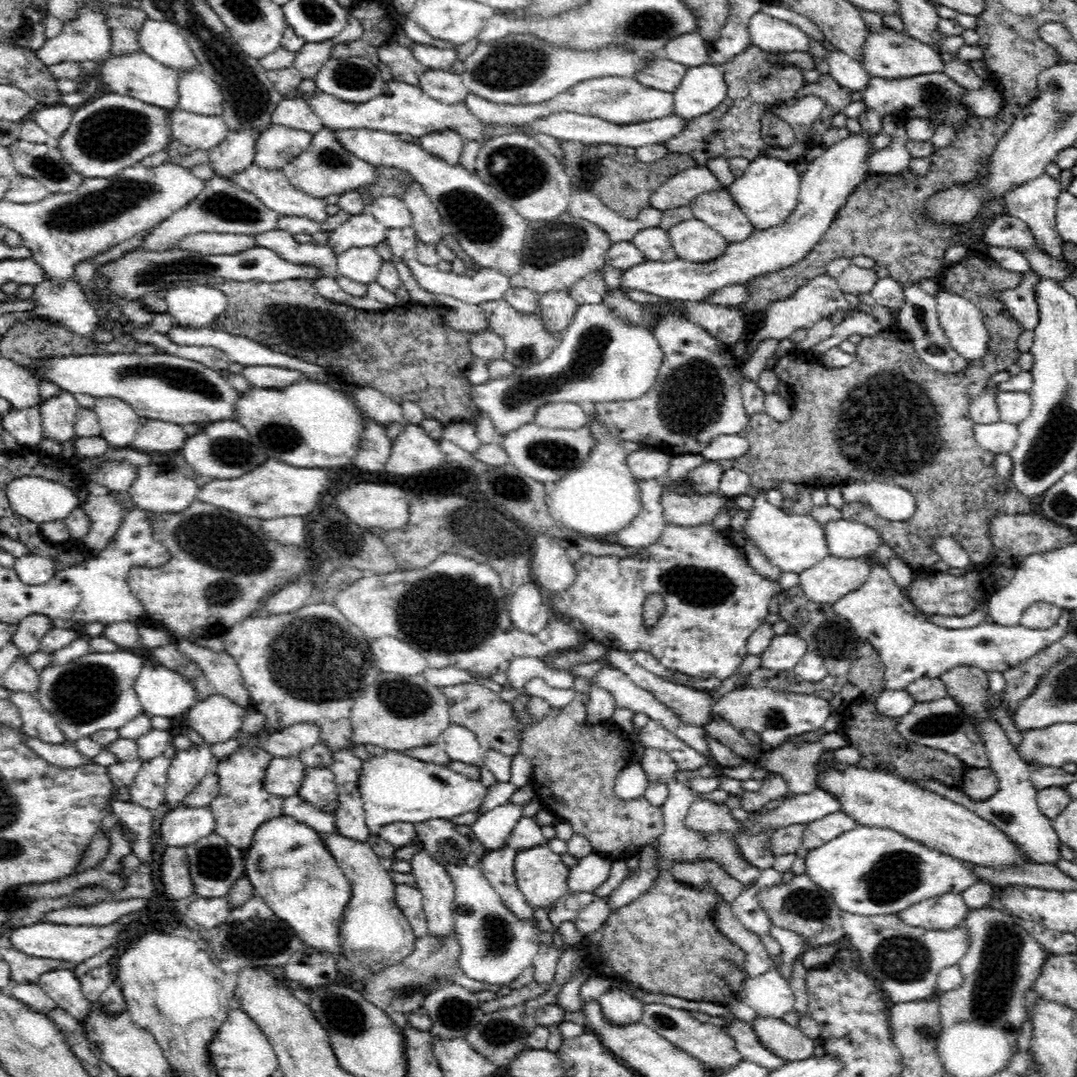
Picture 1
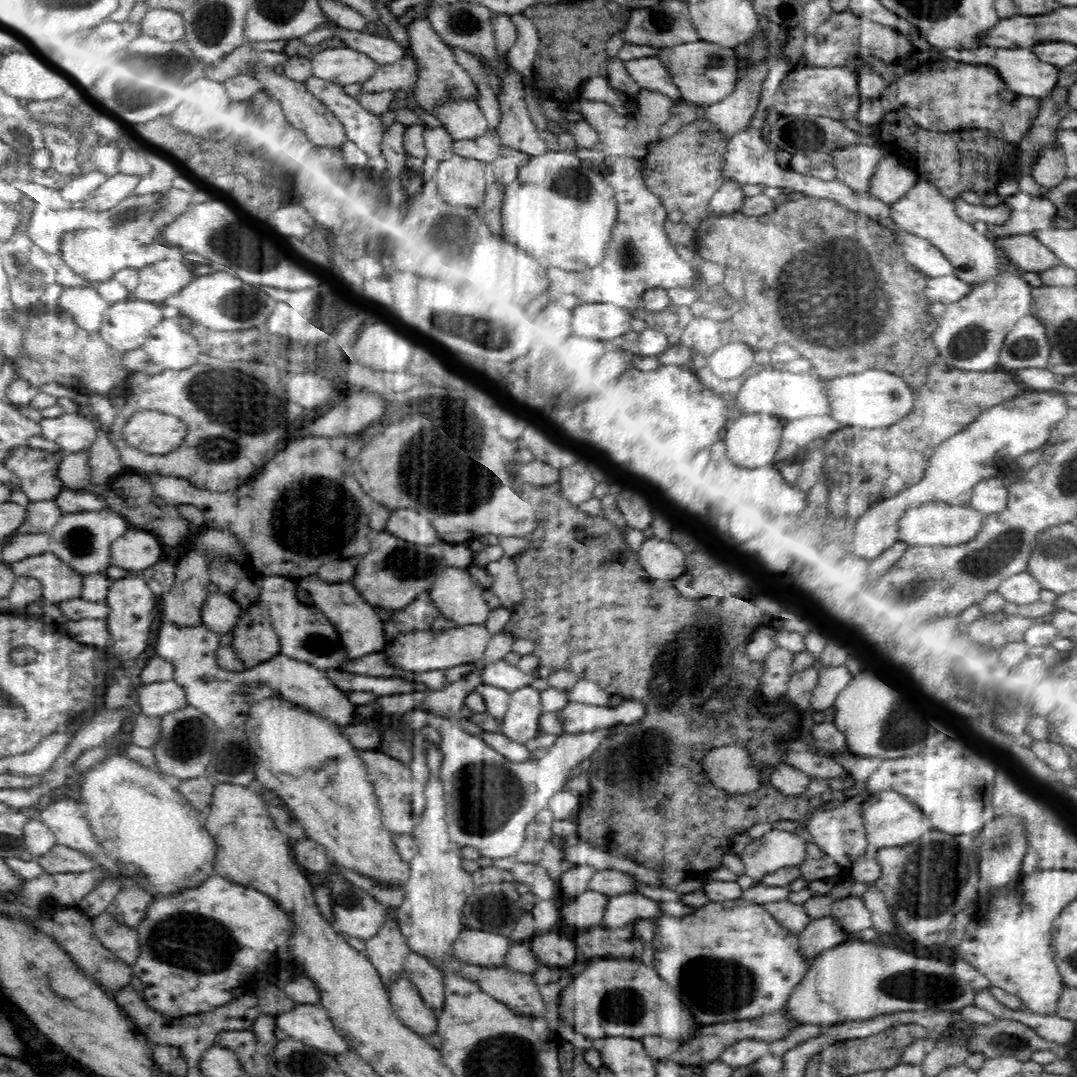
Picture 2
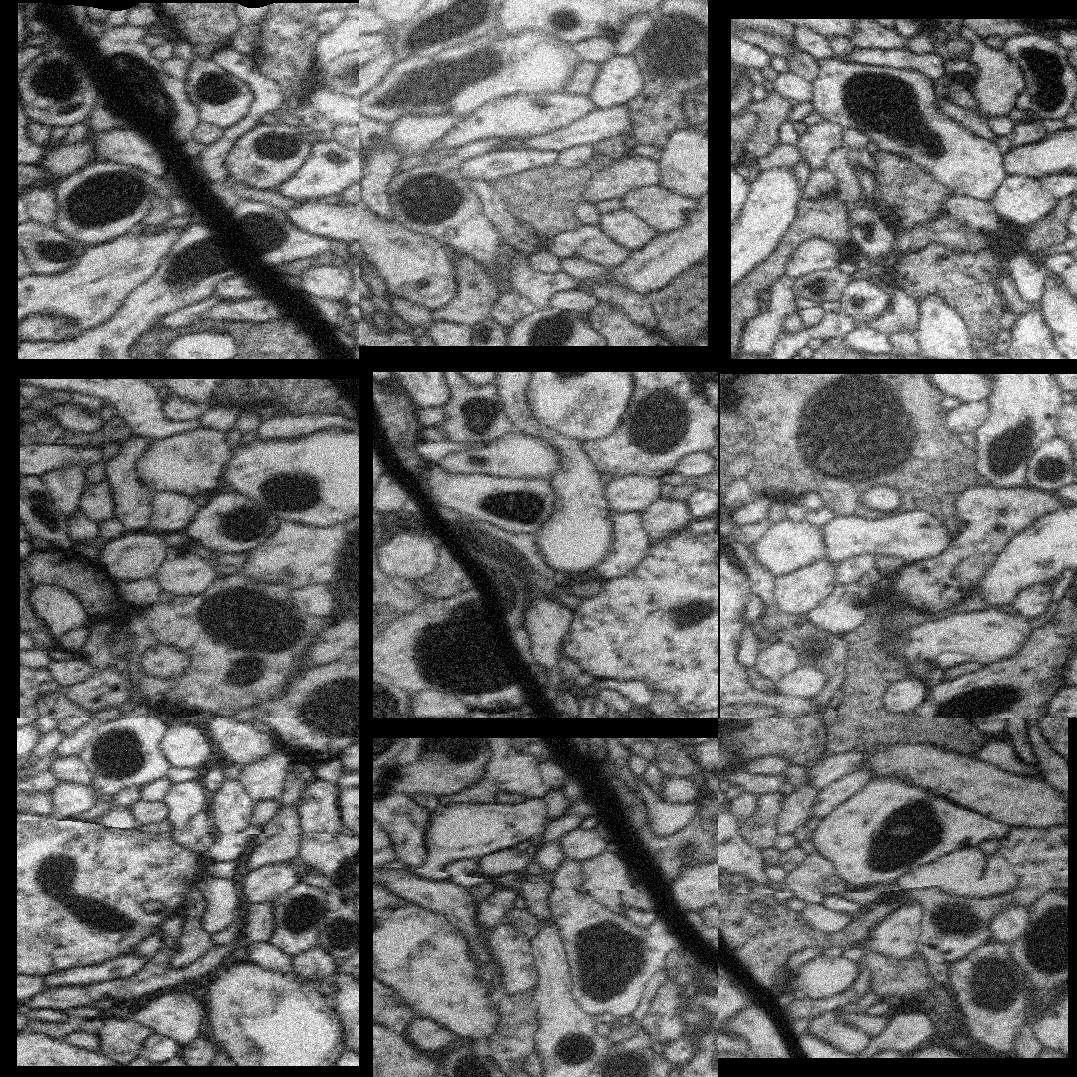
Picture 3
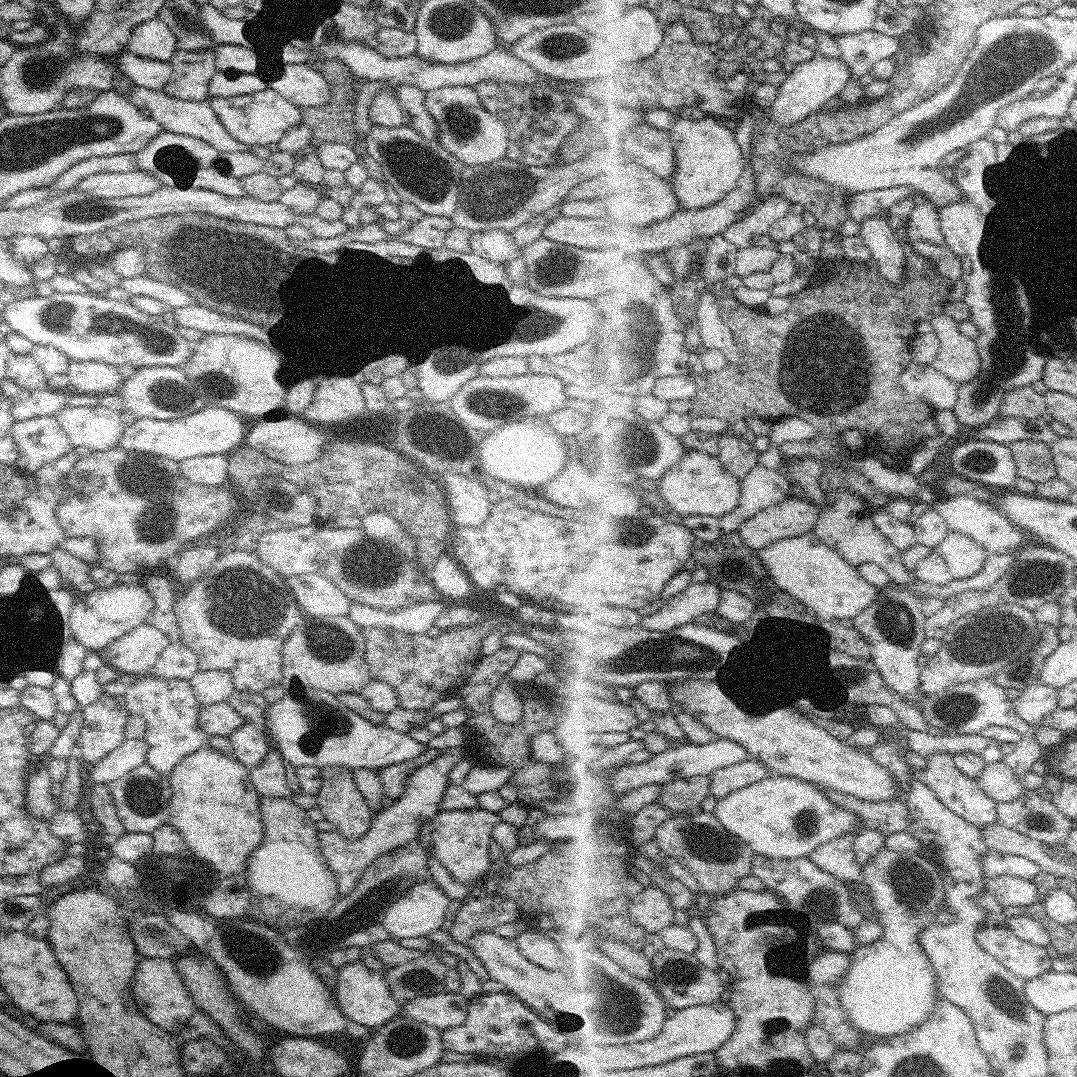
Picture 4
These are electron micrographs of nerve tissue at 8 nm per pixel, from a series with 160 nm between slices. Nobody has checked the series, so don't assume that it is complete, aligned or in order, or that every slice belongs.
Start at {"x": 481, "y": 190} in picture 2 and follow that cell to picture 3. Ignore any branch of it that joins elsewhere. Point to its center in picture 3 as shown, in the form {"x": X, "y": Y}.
{"x": 453, "y": 340}

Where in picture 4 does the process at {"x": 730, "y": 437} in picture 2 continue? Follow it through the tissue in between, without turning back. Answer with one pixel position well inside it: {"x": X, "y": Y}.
{"x": 795, "y": 517}

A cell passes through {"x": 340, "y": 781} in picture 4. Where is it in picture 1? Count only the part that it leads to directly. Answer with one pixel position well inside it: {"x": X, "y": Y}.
{"x": 438, "y": 894}

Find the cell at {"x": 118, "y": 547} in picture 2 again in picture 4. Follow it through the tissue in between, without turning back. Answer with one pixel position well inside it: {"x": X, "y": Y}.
{"x": 97, "y": 621}

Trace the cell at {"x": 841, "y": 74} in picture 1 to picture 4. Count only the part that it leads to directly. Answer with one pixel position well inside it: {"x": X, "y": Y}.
{"x": 782, "y": 6}

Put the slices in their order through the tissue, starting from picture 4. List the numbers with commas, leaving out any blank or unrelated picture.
4, 1, 3, 2

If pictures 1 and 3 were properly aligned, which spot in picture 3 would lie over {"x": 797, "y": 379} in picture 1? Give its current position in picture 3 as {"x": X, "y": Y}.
{"x": 756, "y": 387}

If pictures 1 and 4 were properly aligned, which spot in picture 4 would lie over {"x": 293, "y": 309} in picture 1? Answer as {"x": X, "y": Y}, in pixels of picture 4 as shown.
{"x": 232, "y": 253}

